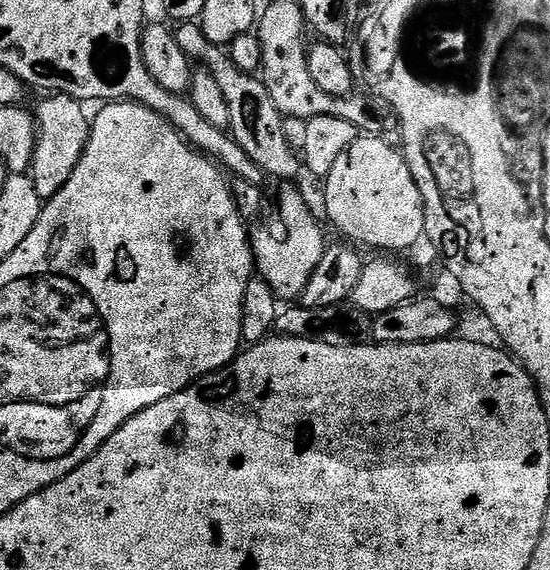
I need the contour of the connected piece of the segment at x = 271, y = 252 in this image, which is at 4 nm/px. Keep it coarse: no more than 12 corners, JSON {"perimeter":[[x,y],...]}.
{"perimeter":[[299,190],[280,192],[283,238],[251,234],[258,277],[299,300],[329,239]]}

